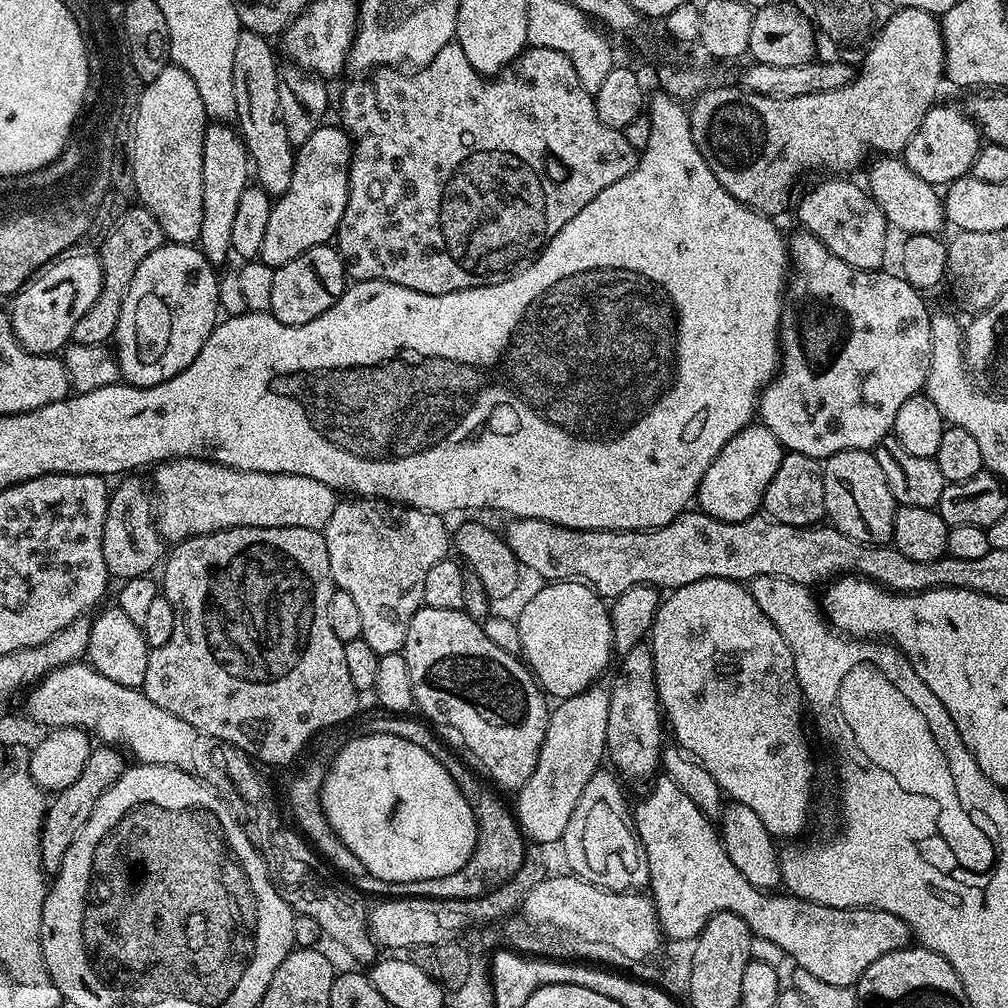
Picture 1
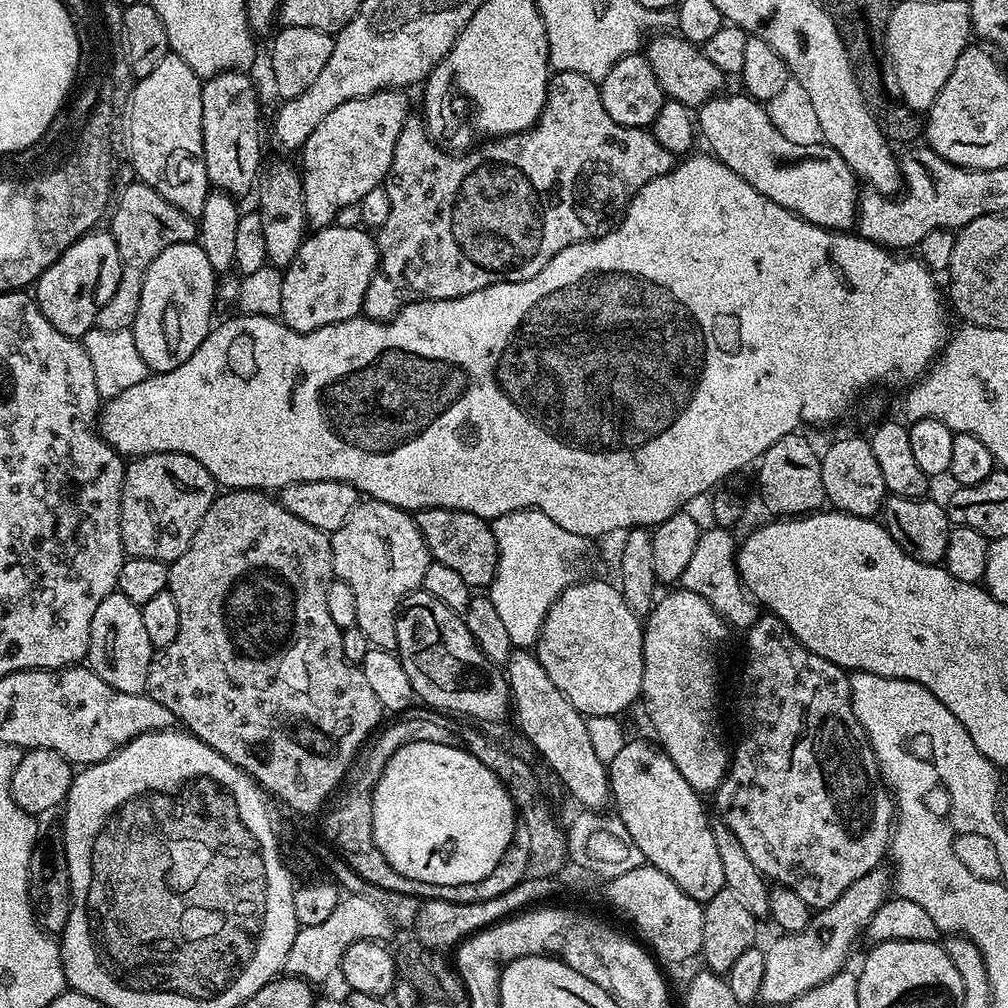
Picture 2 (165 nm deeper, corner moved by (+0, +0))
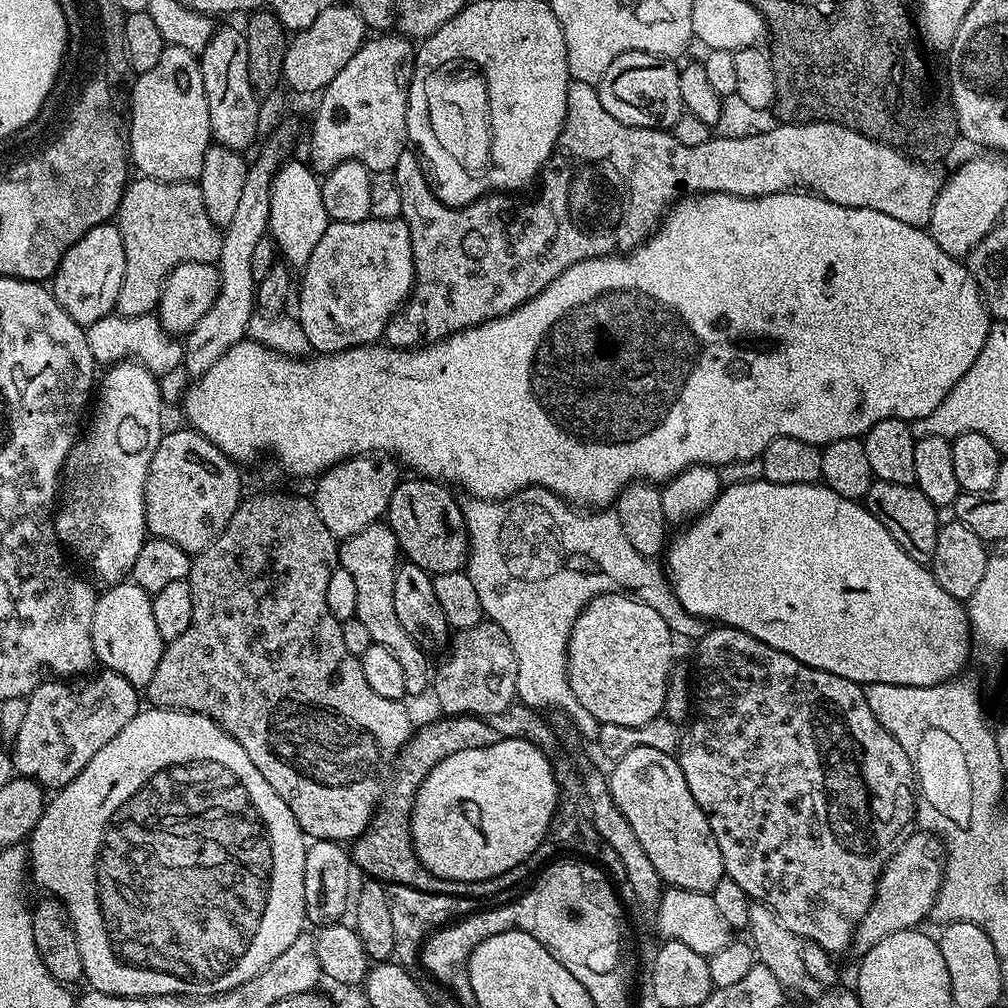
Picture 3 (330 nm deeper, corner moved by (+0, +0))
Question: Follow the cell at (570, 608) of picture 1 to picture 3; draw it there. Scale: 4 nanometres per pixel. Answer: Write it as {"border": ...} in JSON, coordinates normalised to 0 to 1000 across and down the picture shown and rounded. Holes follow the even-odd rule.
{"border":[[[613,587],[589,592],[573,609],[563,634],[563,676],[565,685],[569,685],[569,692],[573,692],[596,718],[640,720],[659,704],[663,677],[669,666],[667,635],[669,628],[664,616],[659,615],[649,601],[641,601],[630,591]]]}

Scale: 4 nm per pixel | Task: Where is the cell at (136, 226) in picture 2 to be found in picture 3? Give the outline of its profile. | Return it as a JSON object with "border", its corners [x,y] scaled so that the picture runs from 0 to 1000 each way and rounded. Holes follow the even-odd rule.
{"border":[[[135,177],[123,188],[119,197],[119,208],[113,215],[121,232],[121,248],[125,252],[125,272],[121,272],[121,288],[117,288],[114,309],[120,313],[149,313],[158,307],[159,293],[167,273],[178,262],[191,258],[197,262],[214,262],[220,252],[222,231],[204,212],[204,203],[200,200],[200,188],[197,182],[189,179],[165,181]]]}

